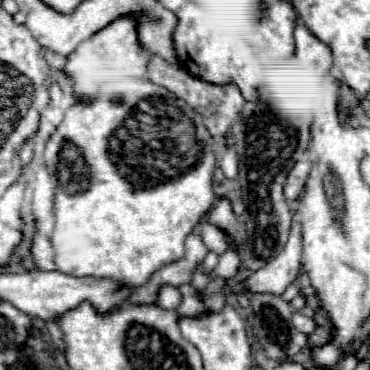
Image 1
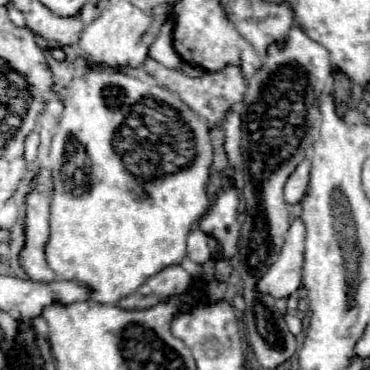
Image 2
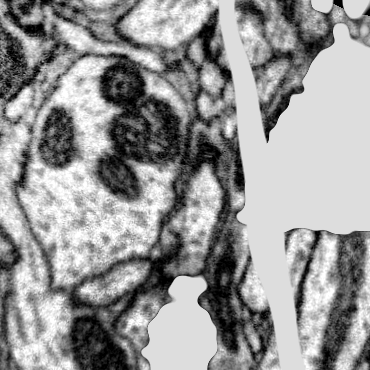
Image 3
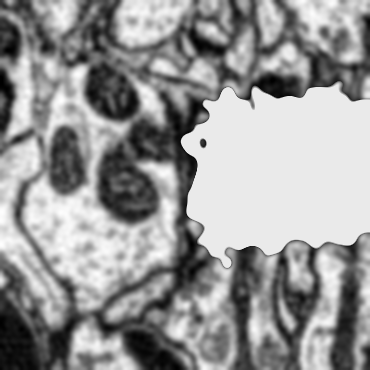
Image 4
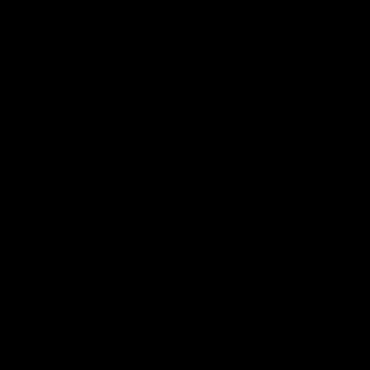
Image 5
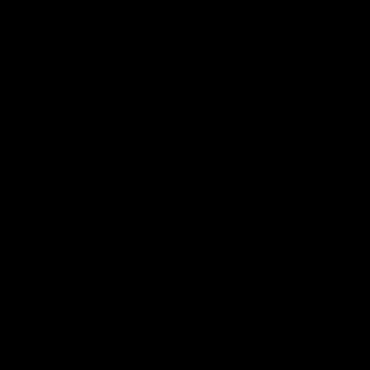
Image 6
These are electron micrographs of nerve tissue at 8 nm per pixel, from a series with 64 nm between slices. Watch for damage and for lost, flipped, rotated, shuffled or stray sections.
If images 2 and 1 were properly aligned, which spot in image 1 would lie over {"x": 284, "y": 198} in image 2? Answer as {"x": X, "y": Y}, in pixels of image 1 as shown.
{"x": 282, "y": 193}

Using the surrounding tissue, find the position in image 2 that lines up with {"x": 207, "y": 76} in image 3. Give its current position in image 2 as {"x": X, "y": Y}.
{"x": 190, "y": 69}

